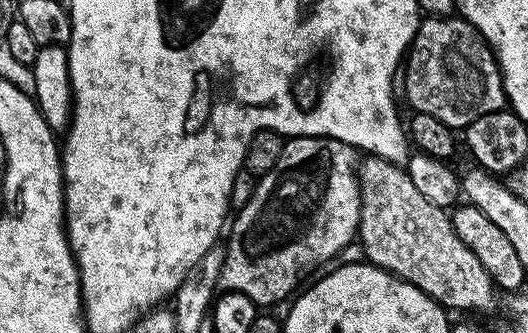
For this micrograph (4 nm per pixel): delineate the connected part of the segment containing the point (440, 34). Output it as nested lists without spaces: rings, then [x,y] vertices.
[[[460,16],[422,17],[403,59],[404,70],[408,109],[435,116],[435,120],[454,128],[469,126],[471,120],[500,110],[507,102],[501,65],[492,46]]]

